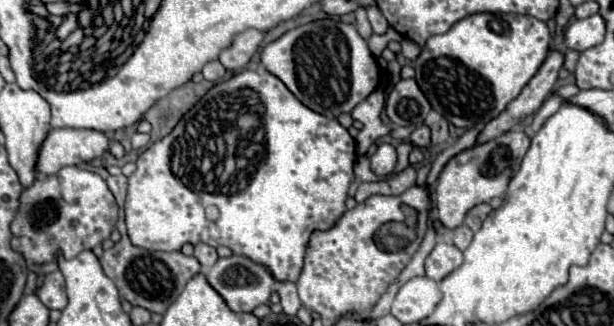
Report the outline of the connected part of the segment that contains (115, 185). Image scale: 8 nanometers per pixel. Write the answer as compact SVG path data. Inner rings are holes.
M109 175L109 177L107 177L107 185L109 185L111 193L115 195L115 199L117 199L117 205L123 209L125 195L127 195L127 177L125 177L125 175L117 175L117 177Z

